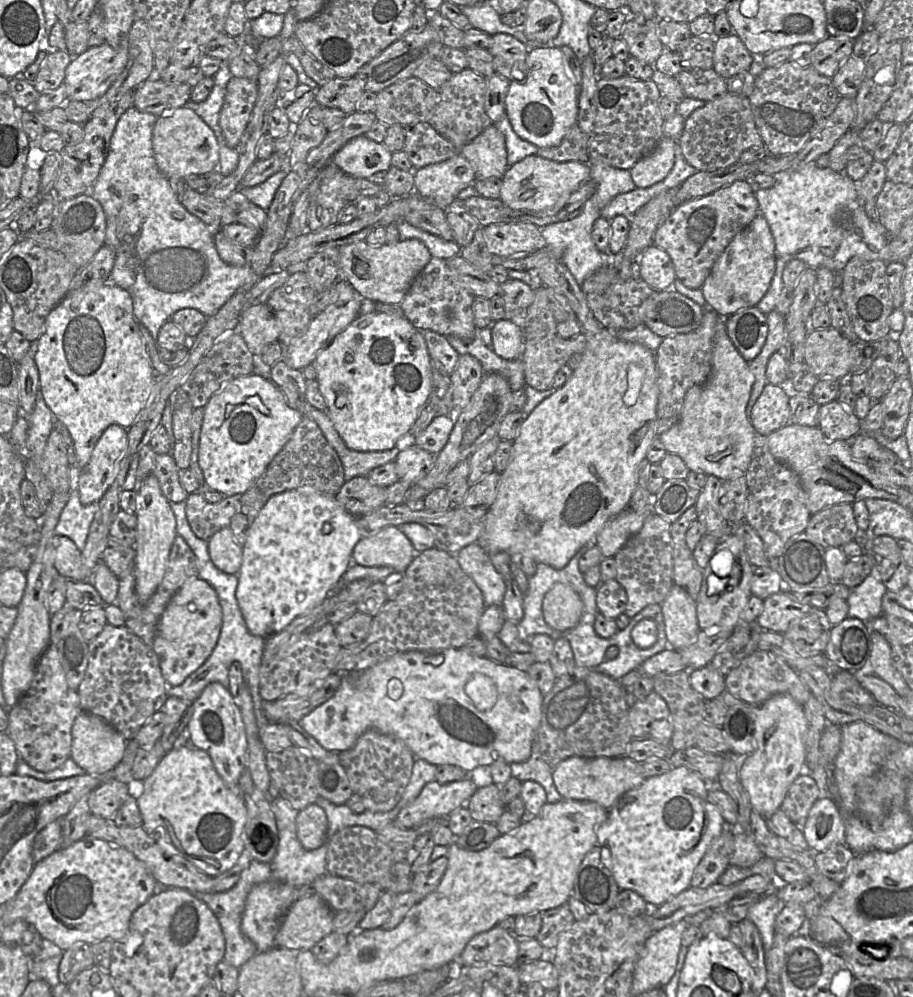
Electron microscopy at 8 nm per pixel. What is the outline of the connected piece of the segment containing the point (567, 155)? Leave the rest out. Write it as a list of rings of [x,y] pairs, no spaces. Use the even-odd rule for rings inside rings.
[[[574,124],[564,136],[559,145],[549,148],[539,148],[536,154],[556,162],[589,161],[589,135],[585,134],[578,124]]]

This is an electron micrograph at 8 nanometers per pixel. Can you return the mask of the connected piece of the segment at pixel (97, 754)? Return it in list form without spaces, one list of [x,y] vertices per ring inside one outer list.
[[[82,710],[72,725],[70,757],[88,774],[104,774],[123,758],[127,740],[103,719]]]

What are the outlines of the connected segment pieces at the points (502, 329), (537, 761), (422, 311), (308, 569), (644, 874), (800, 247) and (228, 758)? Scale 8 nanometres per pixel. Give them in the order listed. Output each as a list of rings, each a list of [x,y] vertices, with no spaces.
[[[508,319],[493,322],[491,328],[495,354],[505,360],[520,358],[524,347],[524,329]]]
[[[537,734],[532,742],[531,755],[528,760],[510,763],[511,775],[519,781],[527,780],[539,783],[546,792],[547,803],[557,803],[564,799],[557,791],[553,782],[553,769],[542,758]]]
[[[431,258],[411,283],[400,306],[405,317],[418,330],[432,330],[443,336],[451,335],[463,340],[472,340],[477,330],[472,311],[475,296],[463,287],[445,260]]]
[[[302,486],[271,496],[260,510],[259,514],[251,521],[248,536],[243,545],[242,565],[238,572],[239,582],[236,590],[236,598],[250,633],[263,638],[268,638],[269,636],[282,631],[297,617],[307,614],[315,607],[319,606],[326,597],[334,592],[335,585],[341,580],[344,573],[350,567],[353,549],[363,536],[364,532],[360,528],[358,518],[350,515],[335,499],[335,495],[319,492],[310,486]]]
[[[678,766],[672,768],[665,774],[645,778],[635,789],[629,790],[621,795],[614,805],[608,810],[605,822],[597,830],[597,844],[602,848],[609,849],[611,857],[611,872],[620,890],[633,890],[638,893],[650,906],[661,906],[673,897],[691,887],[693,873],[709,849],[712,842],[722,833],[726,826],[720,808],[708,801],[708,791],[712,788],[697,773],[686,767]]]
[[[810,163],[800,170],[778,172],[774,178],[773,187],[755,193],[760,213],[775,240],[776,258],[776,269],[769,289],[756,306],[760,312],[767,315],[776,309],[784,286],[783,270],[793,259],[802,260],[810,268],[824,267],[834,273],[842,272],[854,257],[892,262],[888,246],[891,234],[867,216],[864,205],[859,201],[857,184],[846,173]]]
[[[218,682],[210,683],[193,701],[193,712],[187,725],[190,744],[210,756],[214,768],[224,783],[243,799],[238,787],[241,773],[246,768],[247,737],[240,709],[229,690]]]

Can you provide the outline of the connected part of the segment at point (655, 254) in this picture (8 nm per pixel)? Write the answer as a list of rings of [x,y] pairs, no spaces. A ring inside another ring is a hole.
[[[652,244],[646,248],[636,261],[640,265],[640,276],[654,290],[673,288],[676,273],[669,254]]]

